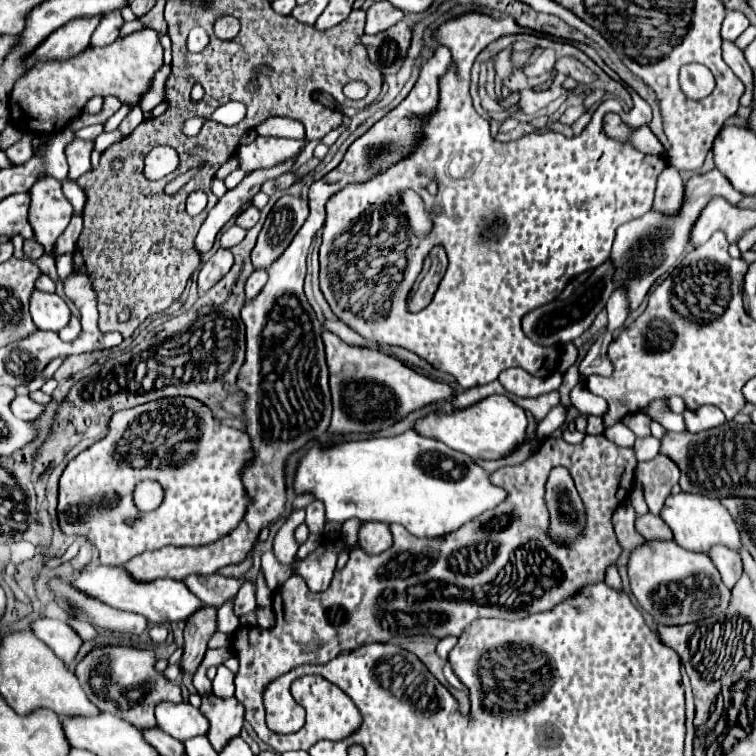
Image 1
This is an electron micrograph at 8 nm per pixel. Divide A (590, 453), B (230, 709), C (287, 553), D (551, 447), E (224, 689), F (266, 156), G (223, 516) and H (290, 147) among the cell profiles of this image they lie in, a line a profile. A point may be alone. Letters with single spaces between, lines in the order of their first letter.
A D
B
C
E
F H
G

